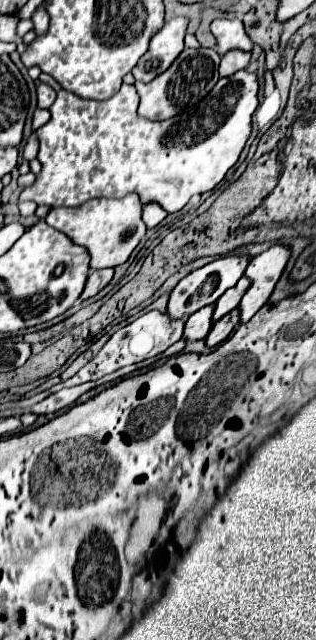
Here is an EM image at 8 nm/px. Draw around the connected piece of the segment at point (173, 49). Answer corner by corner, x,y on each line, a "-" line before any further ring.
176,16
176,18
168,20
162,26
162,30
152,38
148,52
132,68
134,78
140,82
150,82
158,74
166,72
168,66
184,50
186,28
188,28
188,18
184,18
184,16

